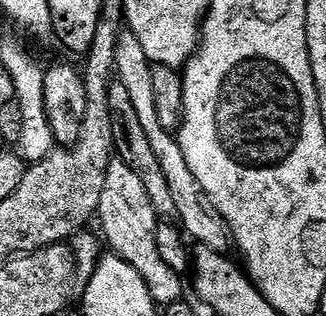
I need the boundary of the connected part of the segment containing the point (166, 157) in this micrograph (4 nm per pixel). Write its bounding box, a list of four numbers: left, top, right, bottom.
[114,31,232,254]

